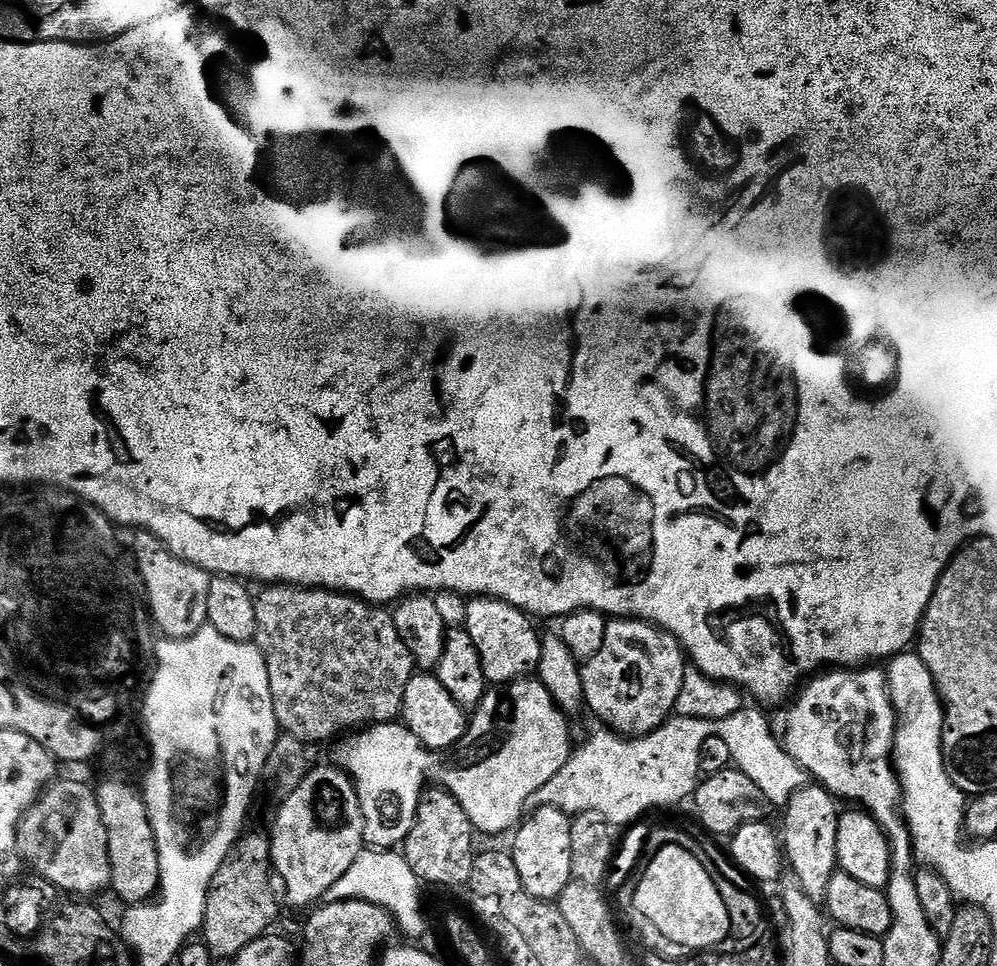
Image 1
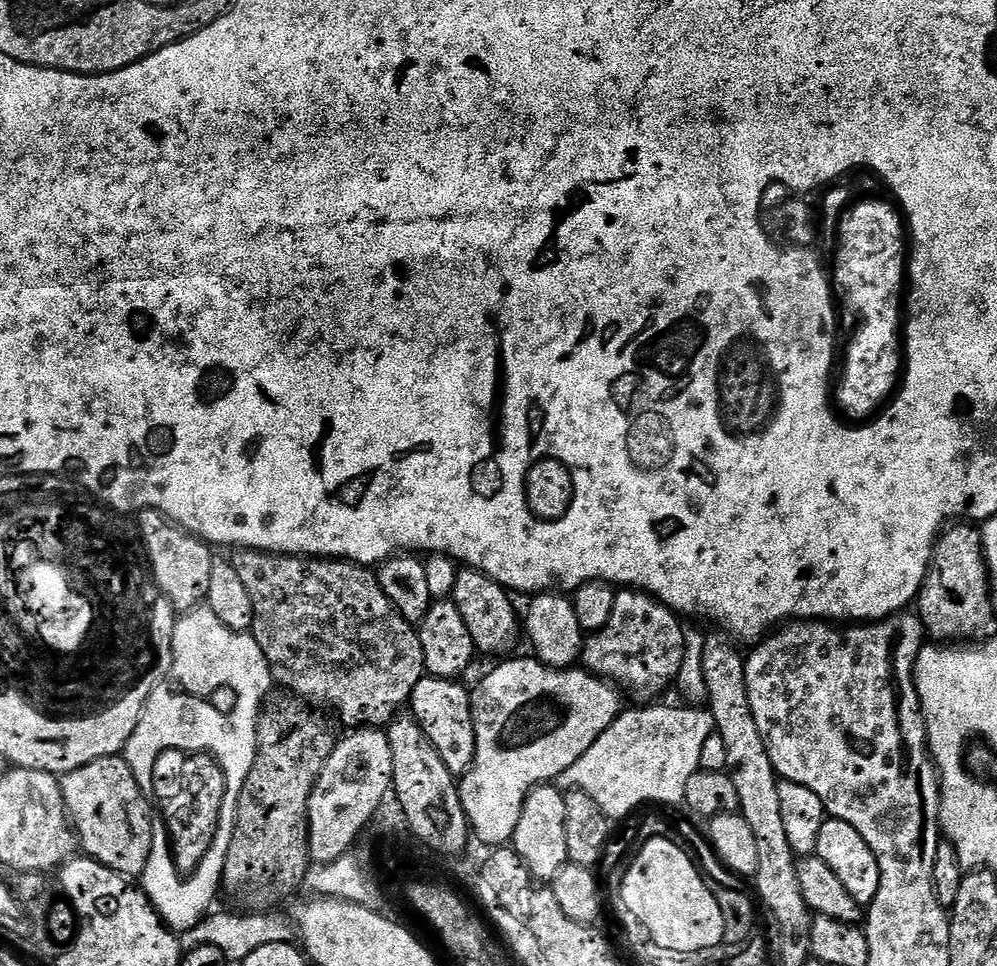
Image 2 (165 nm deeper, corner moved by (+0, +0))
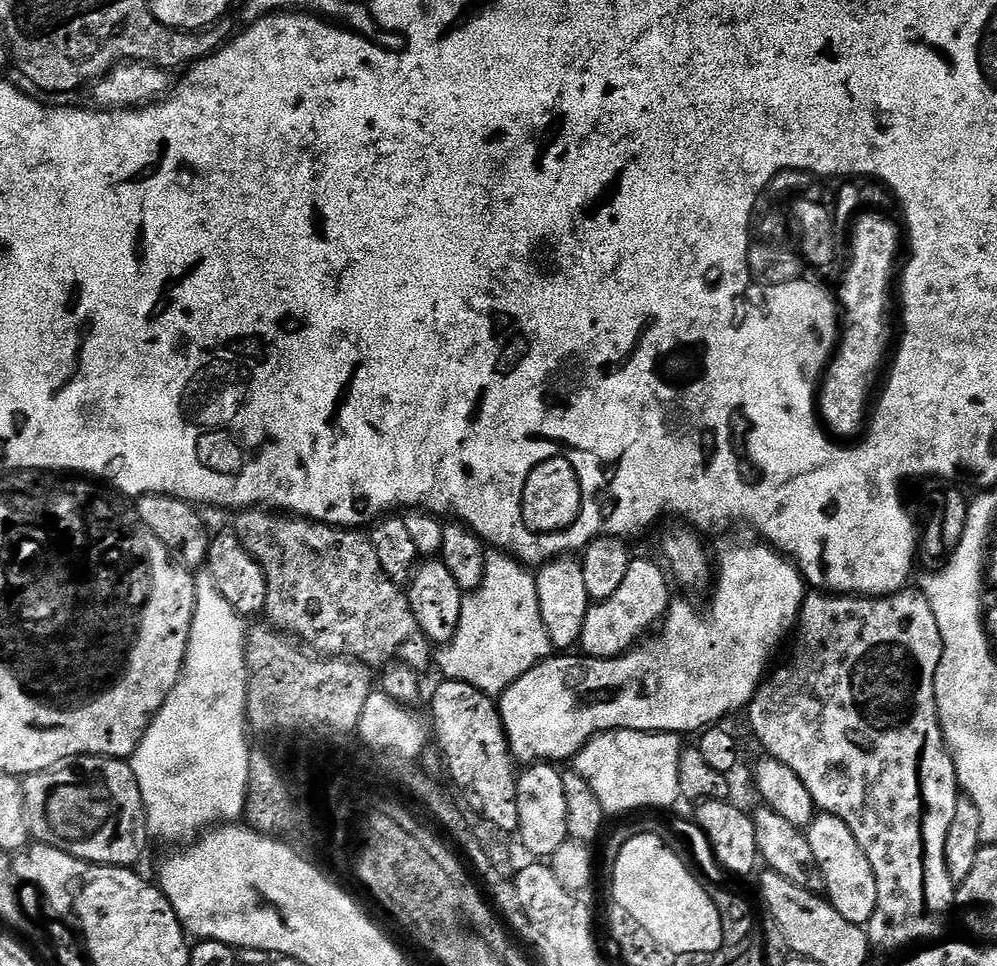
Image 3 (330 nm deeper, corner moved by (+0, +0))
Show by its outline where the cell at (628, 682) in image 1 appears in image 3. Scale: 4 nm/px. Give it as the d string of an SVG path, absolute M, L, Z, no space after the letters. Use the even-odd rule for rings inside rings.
M633 559L630 570L626 570L622 586L618 586L618 590L614 590L610 598L593 603L589 607L579 642L583 655L593 656L599 660L622 656L649 631L647 628L652 623L653 627L663 620L670 603L670 595L668 596L670 580L665 569L661 568L652 560Z

